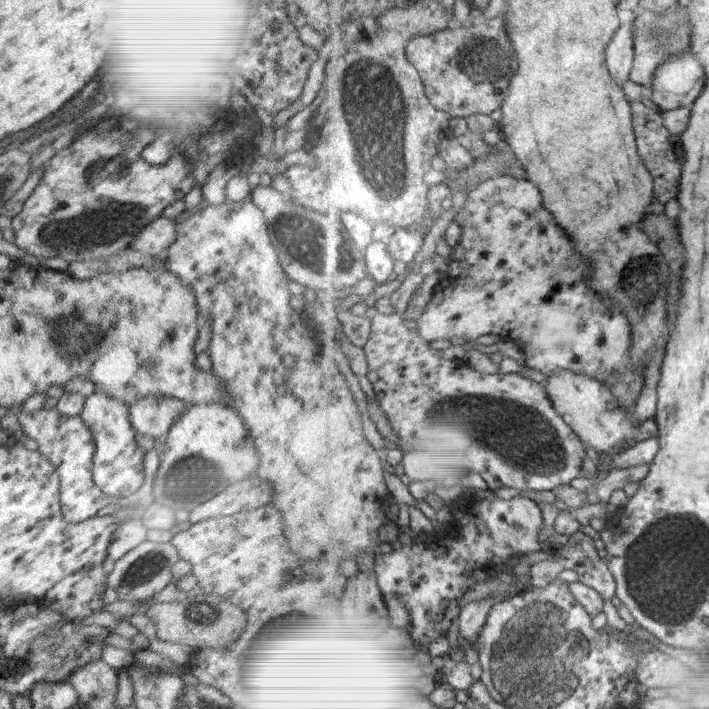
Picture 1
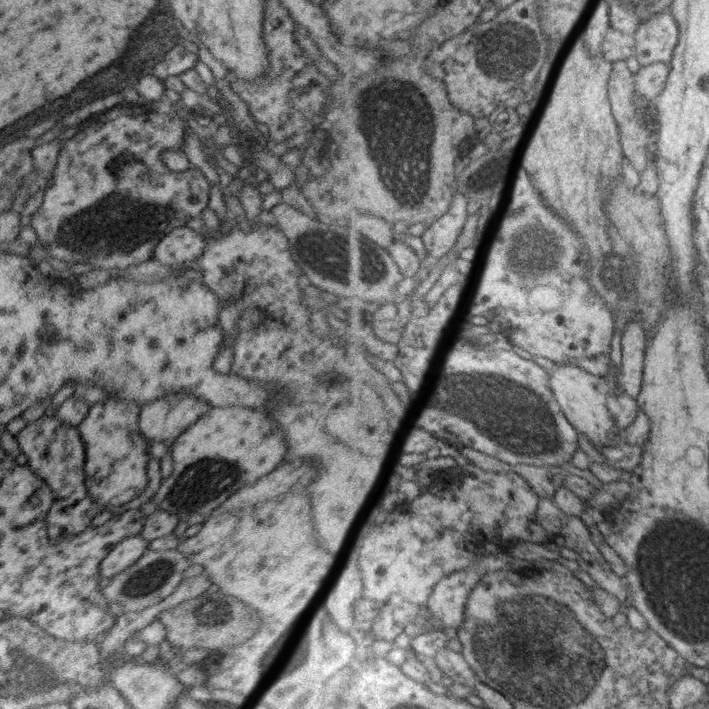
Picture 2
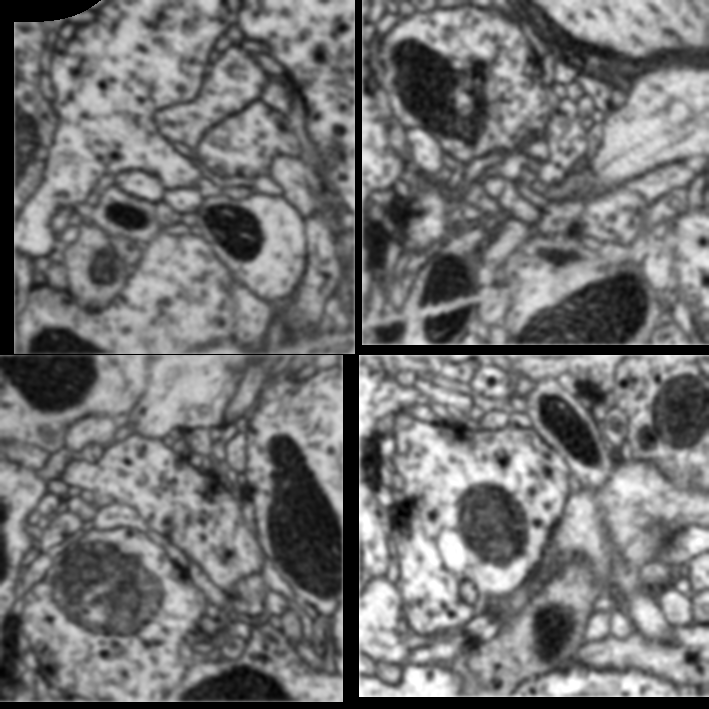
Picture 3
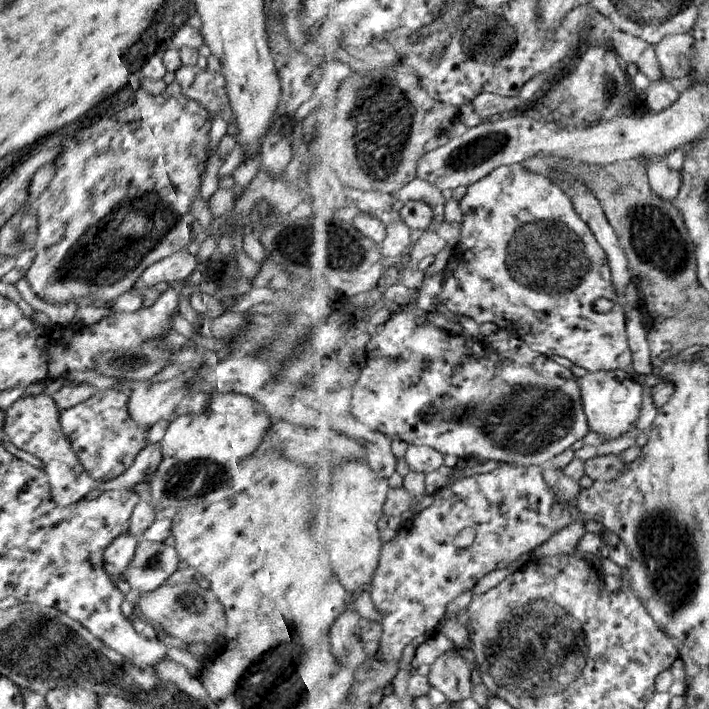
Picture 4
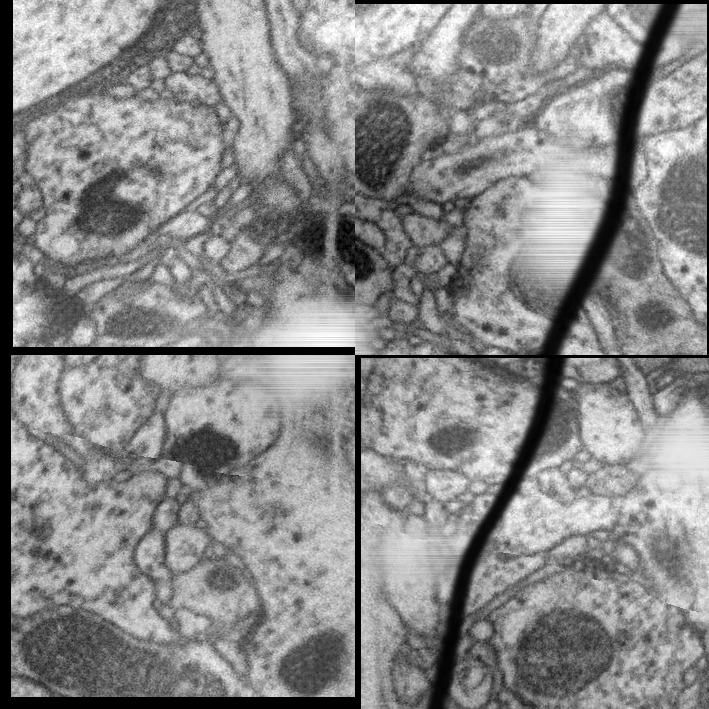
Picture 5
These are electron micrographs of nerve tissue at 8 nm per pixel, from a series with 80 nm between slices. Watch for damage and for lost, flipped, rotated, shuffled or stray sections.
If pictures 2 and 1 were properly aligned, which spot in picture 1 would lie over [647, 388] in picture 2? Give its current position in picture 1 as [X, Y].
[666, 406]

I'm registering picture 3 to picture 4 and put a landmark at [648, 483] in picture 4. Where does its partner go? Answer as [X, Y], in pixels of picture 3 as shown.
[294, 686]

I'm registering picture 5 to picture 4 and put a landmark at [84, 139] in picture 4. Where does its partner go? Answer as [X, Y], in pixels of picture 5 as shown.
[61, 117]

